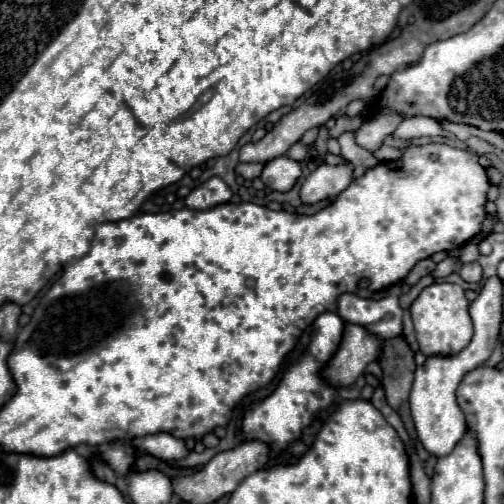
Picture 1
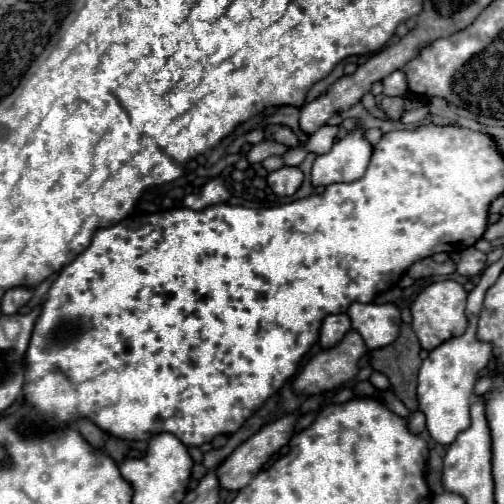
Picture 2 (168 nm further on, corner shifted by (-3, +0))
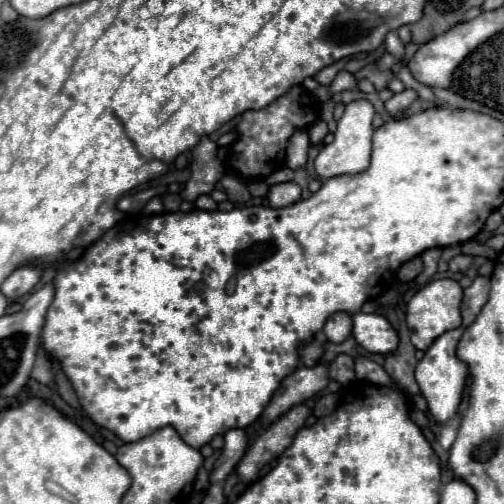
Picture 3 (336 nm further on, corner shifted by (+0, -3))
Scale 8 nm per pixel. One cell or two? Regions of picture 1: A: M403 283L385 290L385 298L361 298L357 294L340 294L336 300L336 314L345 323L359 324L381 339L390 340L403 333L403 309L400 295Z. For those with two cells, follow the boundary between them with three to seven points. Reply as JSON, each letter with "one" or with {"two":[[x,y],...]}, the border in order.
{"A":"one"}

